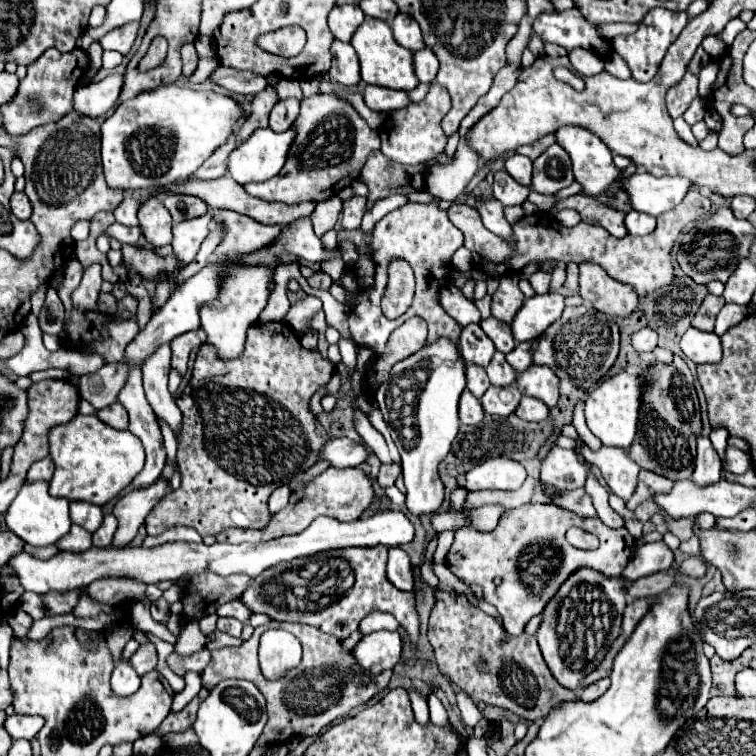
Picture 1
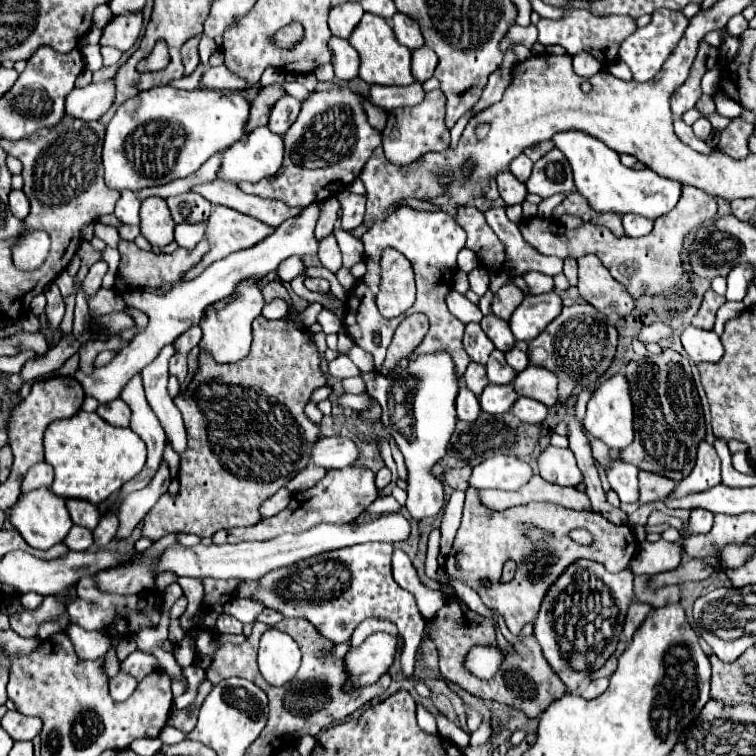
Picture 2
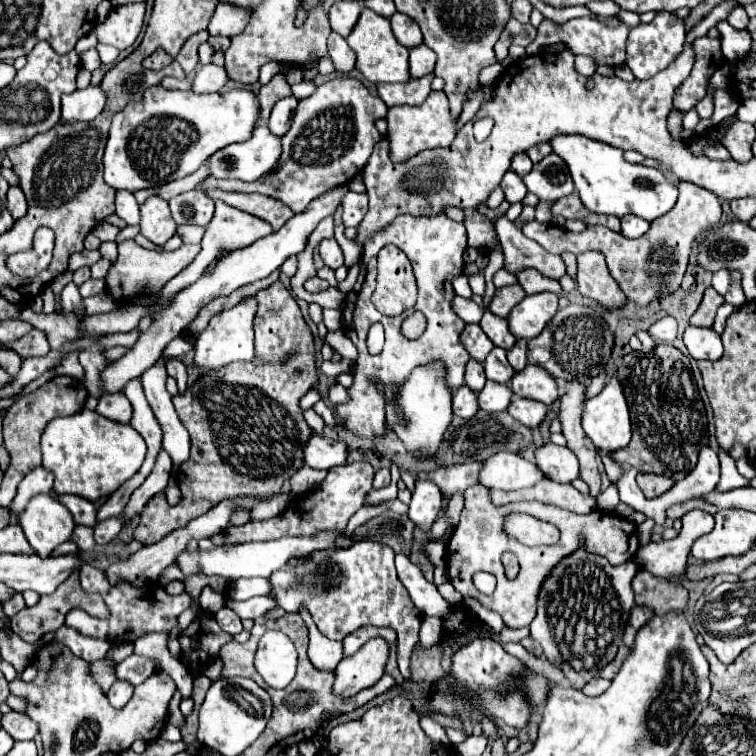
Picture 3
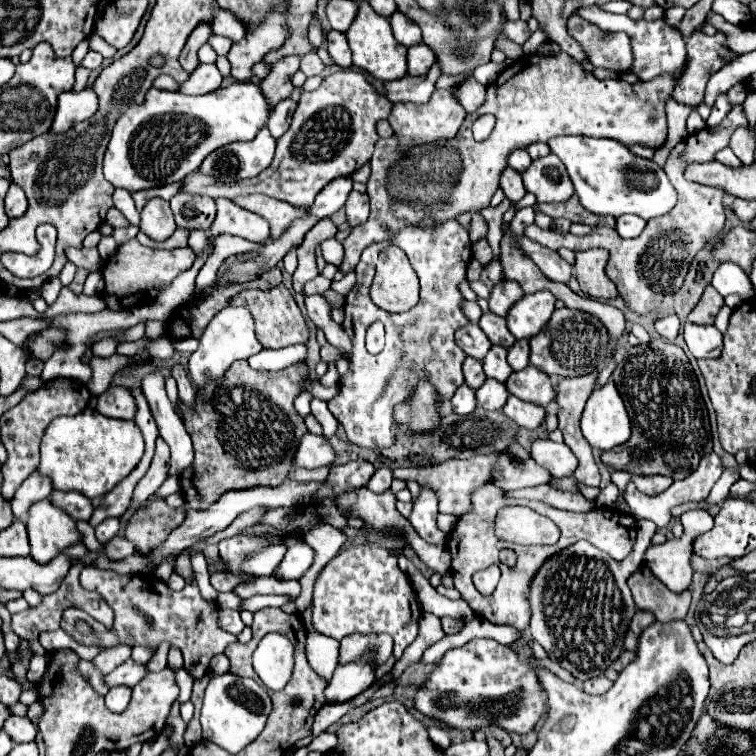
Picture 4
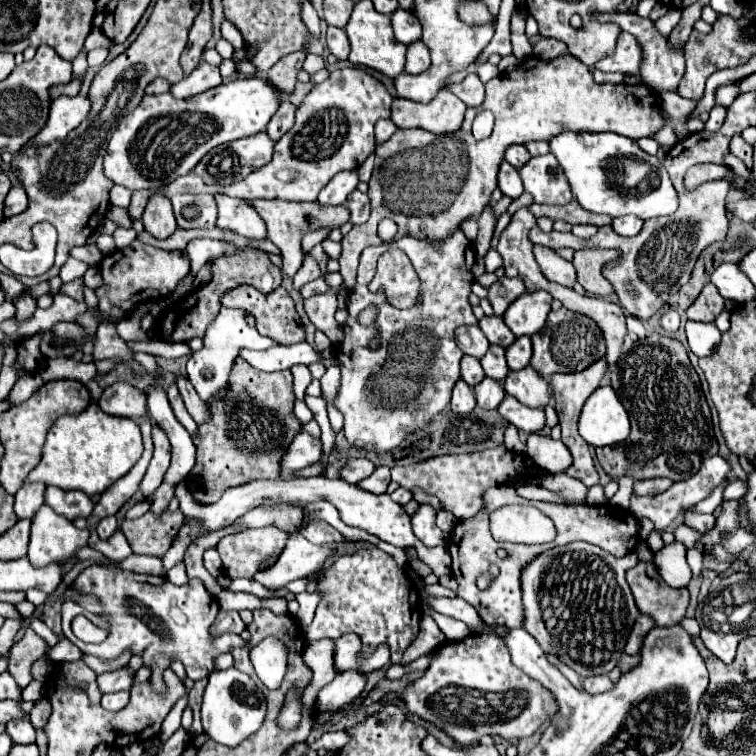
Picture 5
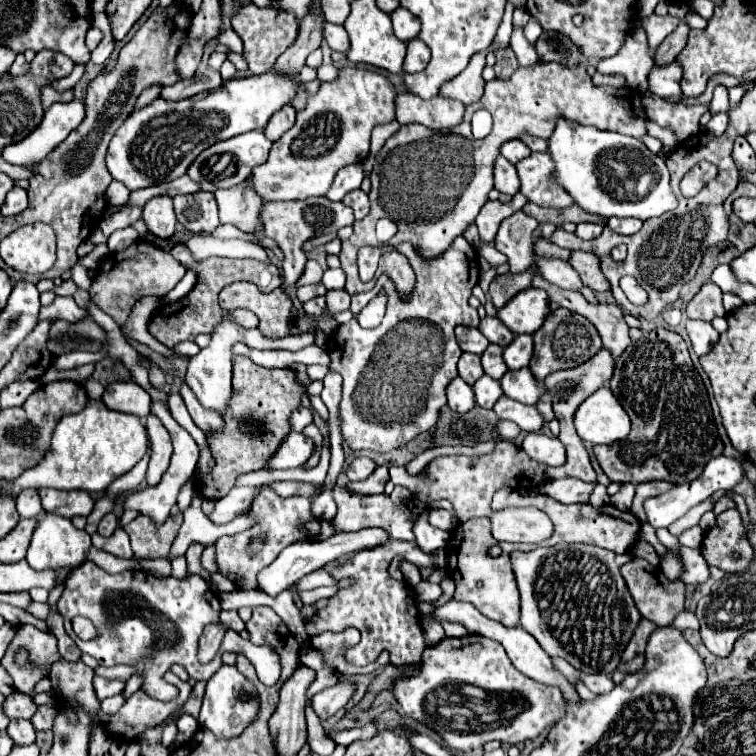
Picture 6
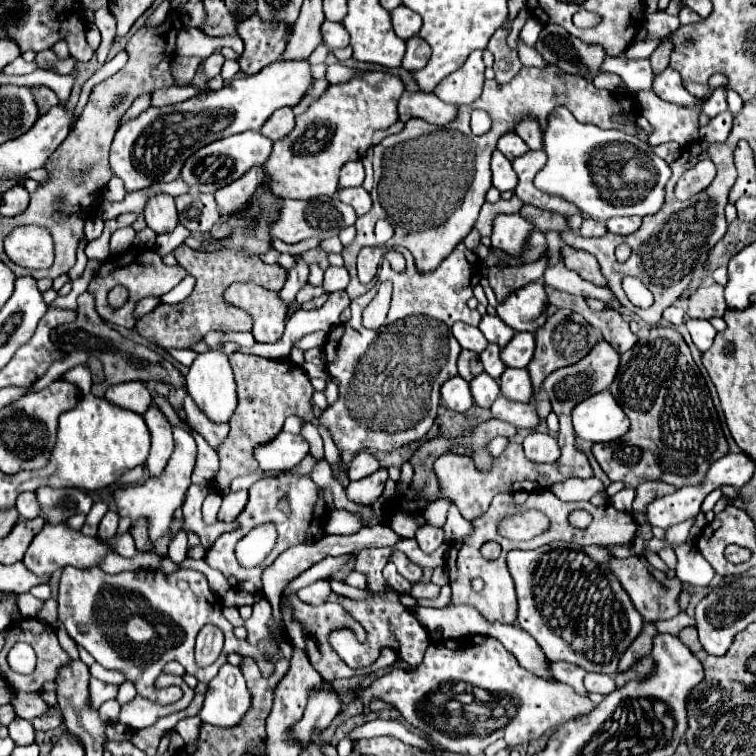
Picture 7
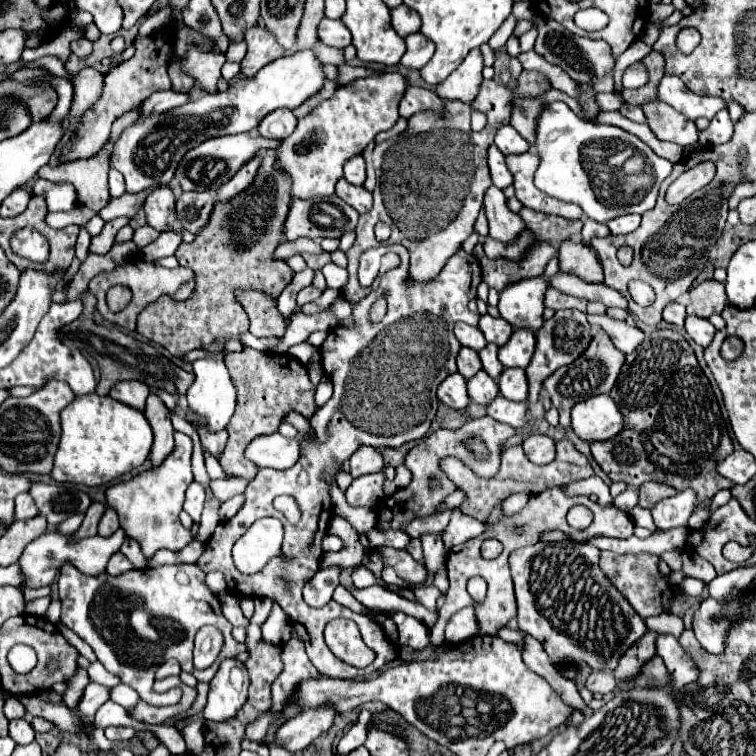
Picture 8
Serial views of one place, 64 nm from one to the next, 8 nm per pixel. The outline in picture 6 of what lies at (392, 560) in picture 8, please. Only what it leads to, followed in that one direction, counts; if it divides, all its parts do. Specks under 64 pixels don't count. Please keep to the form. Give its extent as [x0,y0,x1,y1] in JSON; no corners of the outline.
[400,562,422,586]

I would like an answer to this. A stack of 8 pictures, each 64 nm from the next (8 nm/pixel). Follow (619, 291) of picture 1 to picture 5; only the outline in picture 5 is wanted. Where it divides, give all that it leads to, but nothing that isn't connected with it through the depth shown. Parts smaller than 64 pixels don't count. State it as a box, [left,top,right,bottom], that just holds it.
[574,249,620,296]

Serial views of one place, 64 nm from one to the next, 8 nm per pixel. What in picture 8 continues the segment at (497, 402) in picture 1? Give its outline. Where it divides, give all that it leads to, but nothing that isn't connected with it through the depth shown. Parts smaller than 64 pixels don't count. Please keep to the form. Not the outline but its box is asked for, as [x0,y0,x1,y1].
[468,370,498,406]

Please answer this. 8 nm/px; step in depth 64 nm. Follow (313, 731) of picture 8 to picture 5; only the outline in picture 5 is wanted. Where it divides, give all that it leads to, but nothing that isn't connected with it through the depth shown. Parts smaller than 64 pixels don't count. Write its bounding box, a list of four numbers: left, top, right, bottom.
[316,672,366,712]

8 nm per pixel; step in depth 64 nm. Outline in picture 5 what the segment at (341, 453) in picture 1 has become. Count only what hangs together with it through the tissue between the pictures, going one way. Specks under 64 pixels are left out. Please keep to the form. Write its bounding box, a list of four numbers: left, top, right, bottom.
[282,432,322,472]

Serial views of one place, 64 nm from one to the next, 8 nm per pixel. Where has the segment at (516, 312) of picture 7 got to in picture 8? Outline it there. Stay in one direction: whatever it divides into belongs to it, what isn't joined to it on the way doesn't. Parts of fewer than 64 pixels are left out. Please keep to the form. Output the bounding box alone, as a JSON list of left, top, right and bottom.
[500,278,548,330]

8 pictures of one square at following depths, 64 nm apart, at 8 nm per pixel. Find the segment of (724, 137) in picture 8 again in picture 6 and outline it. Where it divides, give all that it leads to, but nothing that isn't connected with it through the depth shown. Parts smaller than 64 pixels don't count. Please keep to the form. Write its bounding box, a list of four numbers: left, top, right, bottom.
[704,112,728,136]

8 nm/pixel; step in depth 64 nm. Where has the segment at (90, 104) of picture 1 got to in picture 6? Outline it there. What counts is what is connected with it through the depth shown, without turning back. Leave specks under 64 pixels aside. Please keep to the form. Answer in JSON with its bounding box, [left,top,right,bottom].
[2,100,86,166]

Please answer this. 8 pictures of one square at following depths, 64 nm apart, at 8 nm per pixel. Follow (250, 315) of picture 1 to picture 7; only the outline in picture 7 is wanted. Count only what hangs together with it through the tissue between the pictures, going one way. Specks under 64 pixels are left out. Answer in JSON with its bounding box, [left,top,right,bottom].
[186,332,326,422]

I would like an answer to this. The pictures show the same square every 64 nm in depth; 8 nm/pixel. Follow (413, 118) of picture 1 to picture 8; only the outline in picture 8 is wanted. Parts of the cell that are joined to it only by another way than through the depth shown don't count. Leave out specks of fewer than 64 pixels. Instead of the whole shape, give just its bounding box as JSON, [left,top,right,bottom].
[400,86,444,118]

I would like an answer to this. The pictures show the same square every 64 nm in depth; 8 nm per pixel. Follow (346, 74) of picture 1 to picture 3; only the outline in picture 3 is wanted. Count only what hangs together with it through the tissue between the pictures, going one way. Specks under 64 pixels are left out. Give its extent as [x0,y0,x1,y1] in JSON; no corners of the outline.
[328,32,356,74]

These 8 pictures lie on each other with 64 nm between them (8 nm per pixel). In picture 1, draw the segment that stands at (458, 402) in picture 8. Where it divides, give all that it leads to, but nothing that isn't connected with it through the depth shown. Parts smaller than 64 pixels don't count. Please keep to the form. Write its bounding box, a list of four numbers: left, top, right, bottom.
[460,390,484,426]

